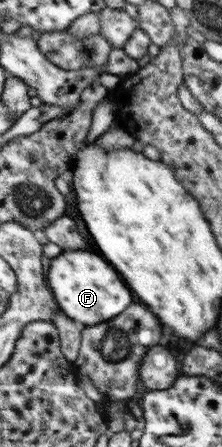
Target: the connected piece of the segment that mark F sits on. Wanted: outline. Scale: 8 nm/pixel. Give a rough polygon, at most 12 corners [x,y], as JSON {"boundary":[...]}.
{"boundary":[[85,249],[52,259],[61,309],[84,327],[135,302],[103,256]]}

